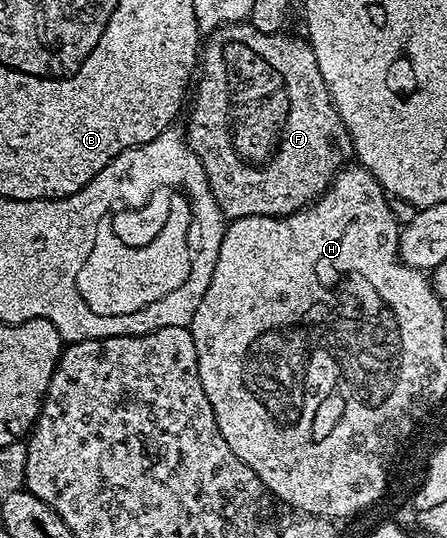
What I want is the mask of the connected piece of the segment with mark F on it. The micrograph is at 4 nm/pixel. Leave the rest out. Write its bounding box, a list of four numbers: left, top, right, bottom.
[186,22,354,221]

